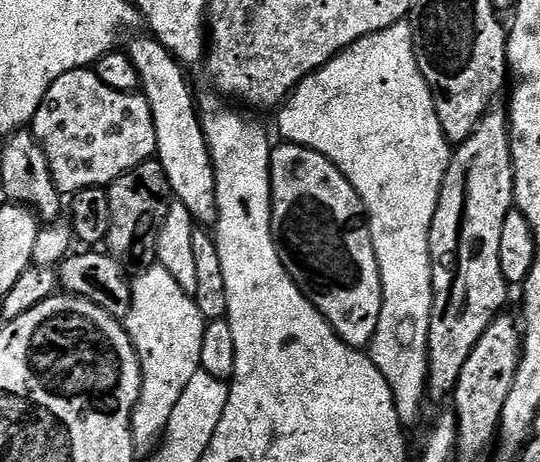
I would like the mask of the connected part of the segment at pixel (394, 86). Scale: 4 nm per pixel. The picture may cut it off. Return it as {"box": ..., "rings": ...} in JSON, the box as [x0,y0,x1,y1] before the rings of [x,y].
{"box":[276,21,453,425],"rings":[[[401,21],[382,29],[373,35],[362,37],[354,45],[350,45],[345,51],[340,52],[332,58],[329,63],[322,65],[319,69],[307,75],[301,83],[288,96],[286,102],[279,108],[276,123],[280,126],[280,139],[286,143],[297,143],[300,147],[305,147],[311,151],[317,151],[322,157],[326,157],[332,164],[340,170],[350,181],[350,185],[364,202],[368,228],[372,234],[372,244],[374,253],[378,257],[378,269],[380,270],[380,280],[382,281],[382,313],[378,317],[378,329],[374,333],[370,344],[370,358],[374,365],[386,377],[386,385],[394,393],[394,401],[398,409],[398,417],[401,424],[409,425],[420,415],[420,406],[426,400],[426,388],[428,385],[428,334],[430,333],[430,317],[432,316],[432,246],[428,238],[432,232],[432,222],[434,213],[438,209],[440,200],[440,190],[444,174],[448,168],[449,161],[452,160],[453,148],[450,146],[447,137],[442,133],[442,125],[438,121],[438,113],[434,105],[434,97],[430,93],[430,85],[426,85],[426,77],[418,69],[418,61],[414,57],[414,41],[412,40],[411,22]]]}

